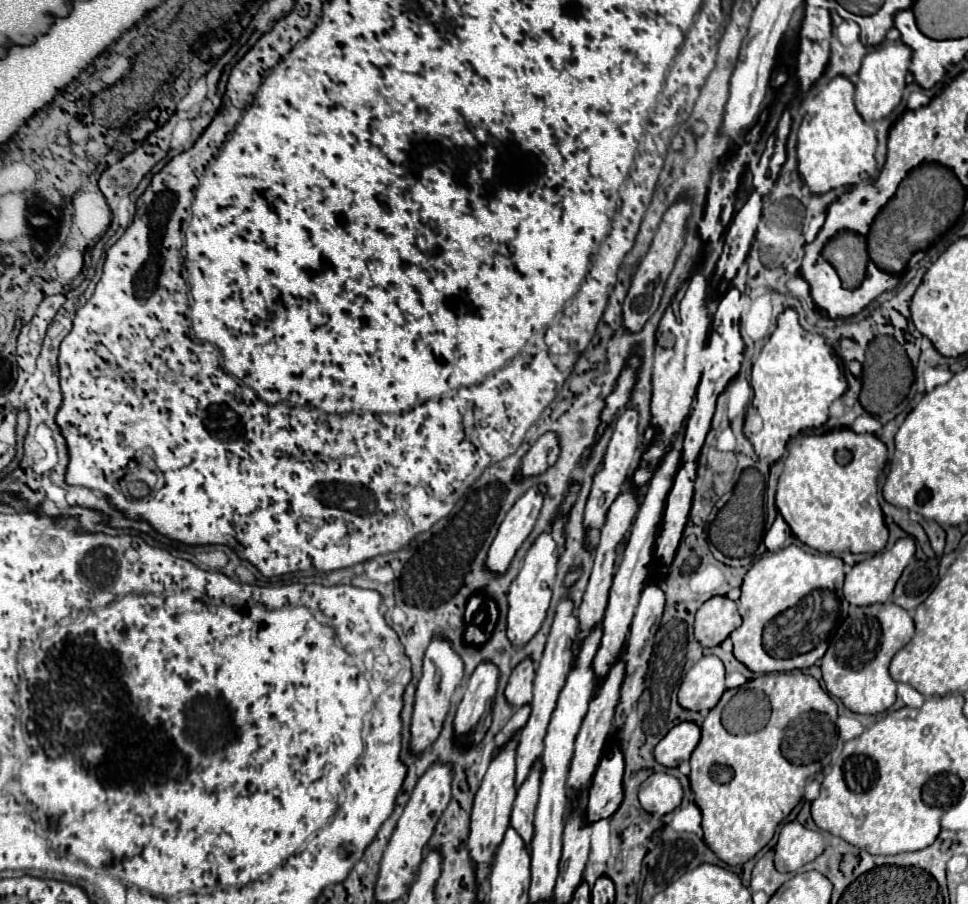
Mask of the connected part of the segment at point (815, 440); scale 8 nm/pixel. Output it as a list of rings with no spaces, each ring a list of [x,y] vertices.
[[[851,429],[825,435],[807,435],[791,443],[785,469],[779,477],[775,505],[791,531],[809,547],[821,553],[877,553],[887,545],[887,527],[879,507],[878,476],[889,463],[885,443],[875,435],[855,433]]]

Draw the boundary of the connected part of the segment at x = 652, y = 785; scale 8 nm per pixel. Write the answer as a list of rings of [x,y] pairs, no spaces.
[[[653,773],[641,783],[639,789],[641,807],[657,817],[677,809],[681,799],[683,799],[683,789],[679,779],[667,773]]]

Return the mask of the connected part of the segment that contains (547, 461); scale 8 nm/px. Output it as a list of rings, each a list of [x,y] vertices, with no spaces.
[[[549,431],[545,435],[541,435],[533,447],[527,451],[527,455],[523,457],[523,465],[519,471],[519,477],[531,477],[531,475],[539,475],[543,471],[547,471],[559,457],[559,437],[557,433]]]

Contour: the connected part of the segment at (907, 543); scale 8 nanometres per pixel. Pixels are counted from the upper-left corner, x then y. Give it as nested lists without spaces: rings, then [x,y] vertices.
[[[903,537],[899,539],[891,549],[885,549],[857,565],[845,575],[845,585],[843,585],[843,595],[851,605],[873,605],[873,603],[885,603],[891,599],[891,593],[895,589],[897,579],[901,577],[903,569],[915,555],[915,541],[913,537]]]

